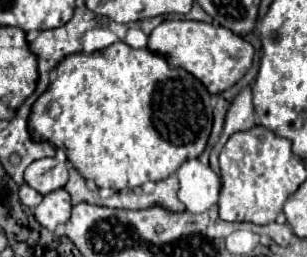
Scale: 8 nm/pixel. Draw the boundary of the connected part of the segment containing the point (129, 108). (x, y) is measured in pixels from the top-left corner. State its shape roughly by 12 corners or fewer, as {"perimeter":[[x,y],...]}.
{"perimeter":[[147,47],[73,53],[35,141],[97,187],[203,153],[211,95]]}

